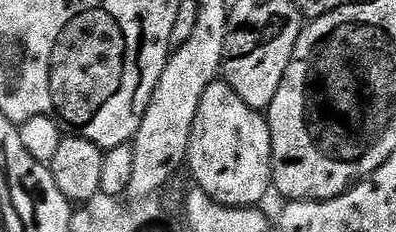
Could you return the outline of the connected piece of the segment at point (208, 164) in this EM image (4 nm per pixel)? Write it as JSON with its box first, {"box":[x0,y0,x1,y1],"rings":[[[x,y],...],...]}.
{"box":[186,81,272,207],"rings":[[[216,81],[205,89],[191,130],[186,166],[196,179],[198,190],[224,203],[226,207],[255,205],[259,194],[272,182],[271,130],[266,118],[249,106],[225,81]]]}

